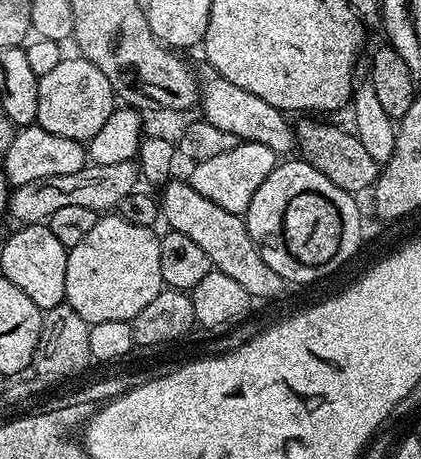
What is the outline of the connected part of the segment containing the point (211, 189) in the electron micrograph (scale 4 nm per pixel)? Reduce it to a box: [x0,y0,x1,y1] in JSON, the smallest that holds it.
[188,141,280,215]

